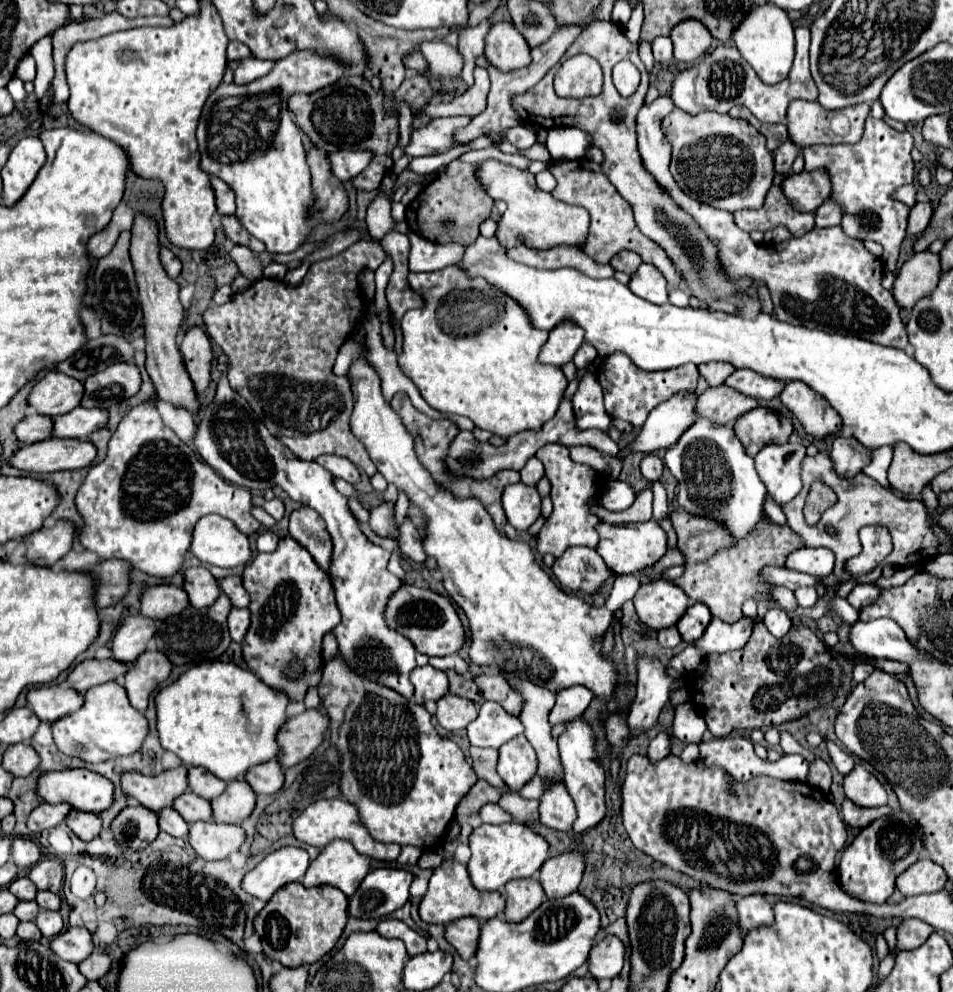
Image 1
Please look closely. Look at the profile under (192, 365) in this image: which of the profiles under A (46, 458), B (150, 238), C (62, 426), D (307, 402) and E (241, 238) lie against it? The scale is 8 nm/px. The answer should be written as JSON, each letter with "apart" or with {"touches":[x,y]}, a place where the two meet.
{"A":"apart","B":{"touches":[185,368]},"C":"apart","D":{"touches":[208,336]},"E":"apart"}

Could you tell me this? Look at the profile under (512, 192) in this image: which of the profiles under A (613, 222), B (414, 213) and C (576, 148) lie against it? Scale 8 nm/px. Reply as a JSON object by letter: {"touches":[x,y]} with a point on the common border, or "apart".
{"A":{"touches":[581,207]},"B":{"touches":[483,184]},"C":"apart"}

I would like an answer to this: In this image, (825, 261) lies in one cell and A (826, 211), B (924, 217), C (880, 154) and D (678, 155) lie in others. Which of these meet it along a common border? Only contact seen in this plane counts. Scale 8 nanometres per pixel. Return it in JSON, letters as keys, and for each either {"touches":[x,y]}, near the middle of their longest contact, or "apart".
{"A":{"touches":[827,226]},"B":"apart","C":{"touches":[848,235]},"D":{"touches":[673,176]}}

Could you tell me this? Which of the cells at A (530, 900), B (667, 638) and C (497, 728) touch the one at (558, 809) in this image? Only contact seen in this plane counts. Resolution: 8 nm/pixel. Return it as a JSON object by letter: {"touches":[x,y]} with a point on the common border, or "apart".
{"A":"apart","B":"apart","C":"apart"}

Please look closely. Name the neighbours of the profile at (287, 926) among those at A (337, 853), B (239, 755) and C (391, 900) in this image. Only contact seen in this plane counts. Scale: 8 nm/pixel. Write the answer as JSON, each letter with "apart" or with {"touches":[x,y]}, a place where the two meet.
{"A":{"touches":[324,885]},"B":"apart","C":{"touches":[346,907]}}

